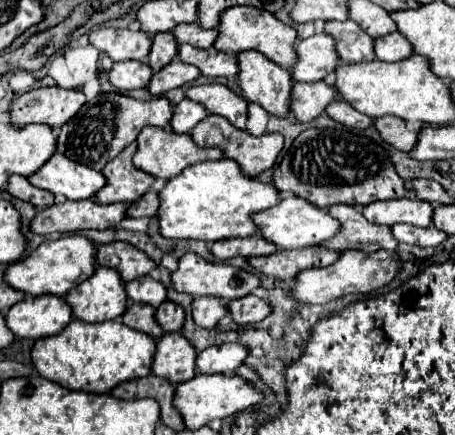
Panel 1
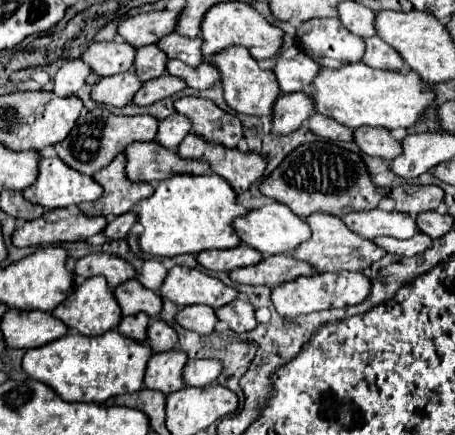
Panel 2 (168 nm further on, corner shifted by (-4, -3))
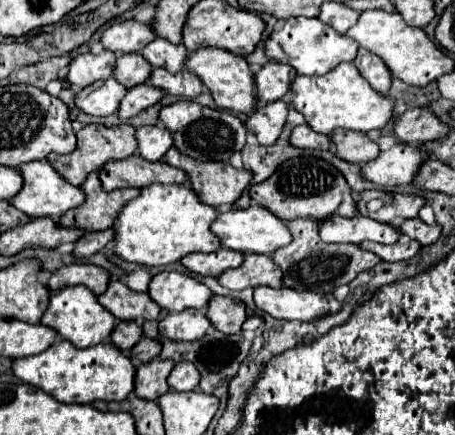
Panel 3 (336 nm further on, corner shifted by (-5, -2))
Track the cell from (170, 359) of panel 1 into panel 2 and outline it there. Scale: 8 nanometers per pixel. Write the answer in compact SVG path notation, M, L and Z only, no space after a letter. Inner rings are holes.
M168 350L164 354L152 354L144 372L144 386L160 390L162 394L176 392L184 386L182 370L188 356L182 350Z

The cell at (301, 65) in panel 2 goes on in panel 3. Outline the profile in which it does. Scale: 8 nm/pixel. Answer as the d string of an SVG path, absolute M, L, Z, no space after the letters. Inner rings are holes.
M269 61L255 75L257 99L265 101L265 103L281 99L289 91L289 85L293 83L293 75L295 75L295 69L291 65L285 65L279 61Z

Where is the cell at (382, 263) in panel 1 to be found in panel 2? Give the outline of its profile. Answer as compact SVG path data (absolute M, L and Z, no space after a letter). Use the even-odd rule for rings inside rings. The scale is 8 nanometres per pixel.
M340 272L340 274L316 274L316 276L300 276L294 282L280 284L272 290L270 300L276 312L284 318L296 318L300 314L330 310L330 308L344 308L352 304L360 304L370 294L370 280L360 272Z

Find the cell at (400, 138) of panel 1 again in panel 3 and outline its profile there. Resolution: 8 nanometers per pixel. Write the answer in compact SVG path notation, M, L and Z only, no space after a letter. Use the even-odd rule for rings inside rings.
M335 129L331 139L335 141L335 153L351 163L365 165L365 161L373 161L377 153L381 153L379 145L367 137L367 133L361 131L349 131L349 129Z

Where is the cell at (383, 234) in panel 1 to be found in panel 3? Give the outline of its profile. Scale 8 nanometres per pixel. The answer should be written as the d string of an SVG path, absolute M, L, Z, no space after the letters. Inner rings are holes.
M309 219L289 221L293 241L287 247L281 247L273 253L273 261L283 269L283 285L293 289L327 293L331 291L331 287L351 283L361 271L367 271L381 261L375 253L369 253L361 249L359 245L333 245L333 243L321 241L317 227L319 223Z

